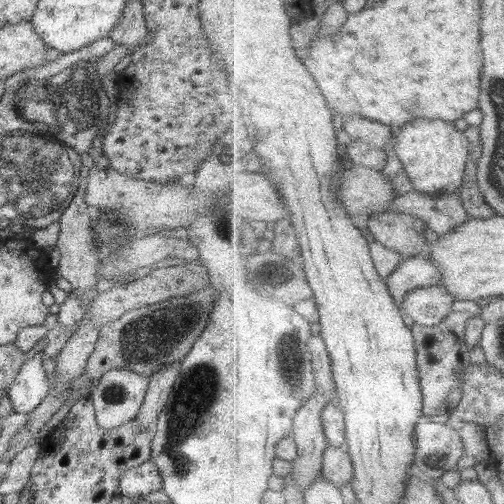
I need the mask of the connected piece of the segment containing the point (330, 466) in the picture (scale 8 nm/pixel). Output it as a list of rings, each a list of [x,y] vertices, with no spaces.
[[[348,444],[342,447],[330,446],[325,454],[324,478],[350,490],[356,476],[355,462]]]

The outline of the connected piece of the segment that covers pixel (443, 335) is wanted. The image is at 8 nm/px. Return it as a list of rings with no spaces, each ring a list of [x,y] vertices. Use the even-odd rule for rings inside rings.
[[[457,301],[454,311],[438,326],[424,326],[415,323],[414,335],[417,338],[417,350],[419,353],[419,368],[421,369],[421,381],[425,394],[425,414],[450,416],[460,408],[464,391],[463,372],[472,364],[472,347],[467,342],[469,320],[483,314],[484,308],[476,301]]]

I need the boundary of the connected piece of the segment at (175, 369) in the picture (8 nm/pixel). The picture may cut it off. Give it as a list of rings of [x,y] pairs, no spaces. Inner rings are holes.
[[[177,360],[176,364],[170,364],[170,366],[162,368],[162,372],[155,372],[152,376],[149,376],[149,387],[136,417],[137,424],[148,427],[149,431],[153,430],[158,416],[165,407],[166,396],[172,390],[172,384],[176,382],[180,369],[181,360]]]

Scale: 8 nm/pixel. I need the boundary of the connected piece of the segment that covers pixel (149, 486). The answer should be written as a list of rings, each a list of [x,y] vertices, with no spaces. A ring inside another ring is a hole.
[[[150,458],[124,472],[119,478],[119,495],[133,497],[160,491],[162,481],[155,462]]]

